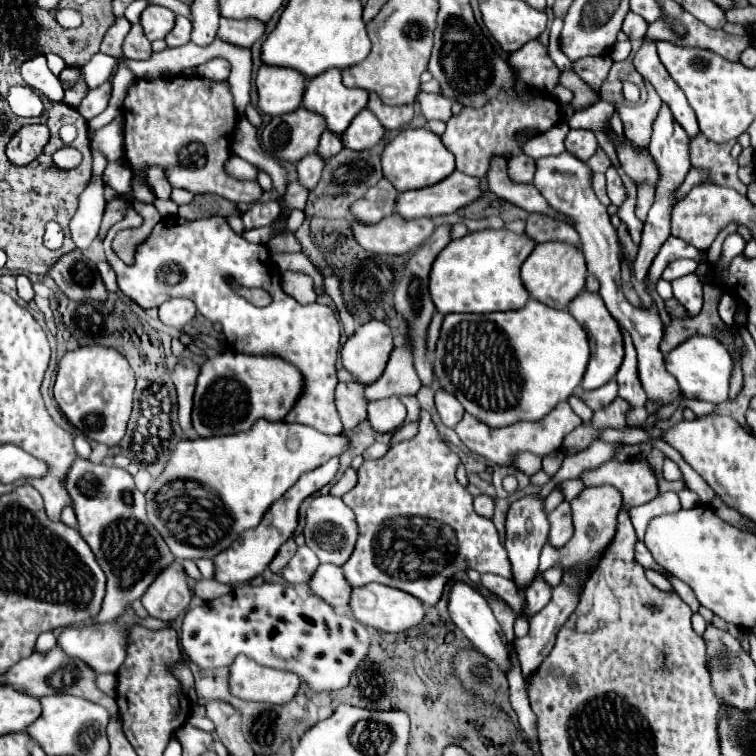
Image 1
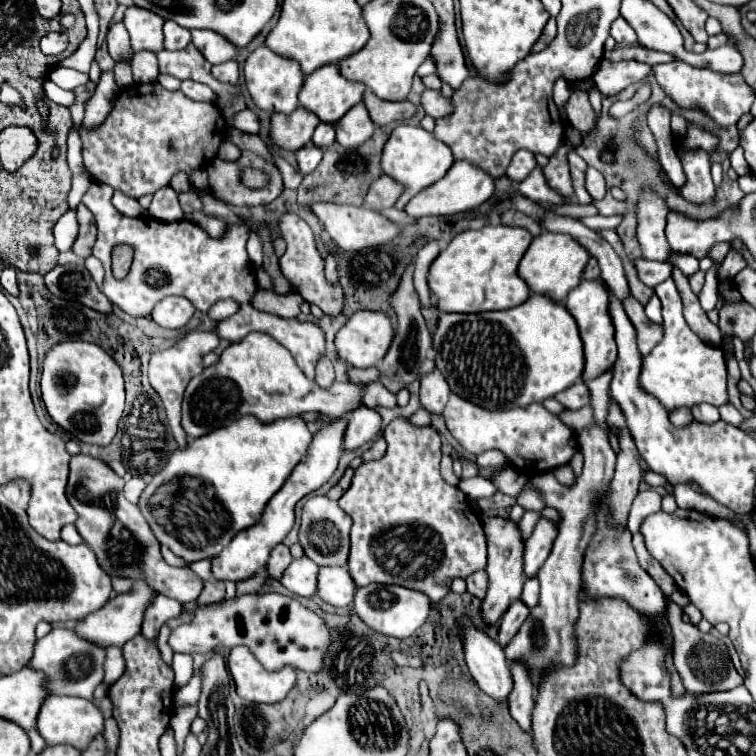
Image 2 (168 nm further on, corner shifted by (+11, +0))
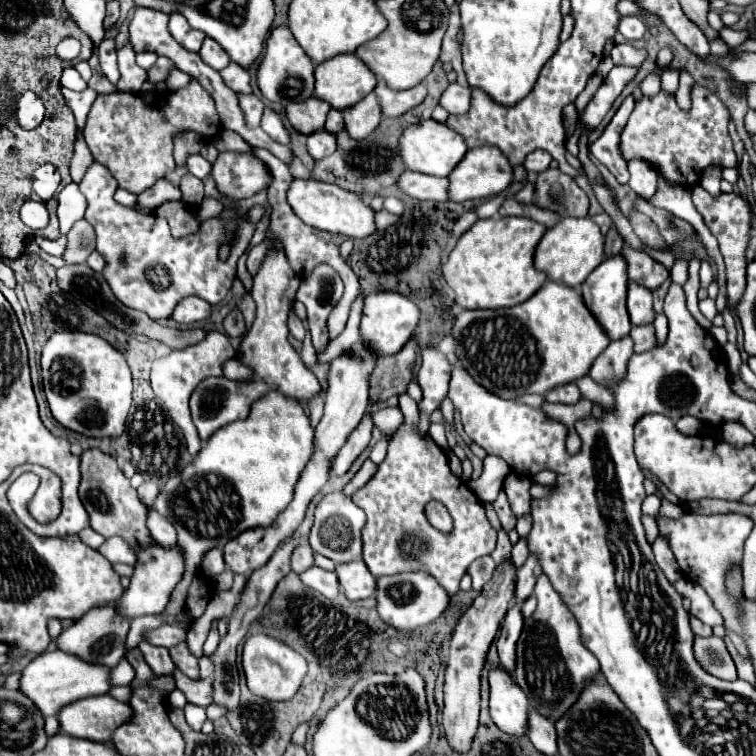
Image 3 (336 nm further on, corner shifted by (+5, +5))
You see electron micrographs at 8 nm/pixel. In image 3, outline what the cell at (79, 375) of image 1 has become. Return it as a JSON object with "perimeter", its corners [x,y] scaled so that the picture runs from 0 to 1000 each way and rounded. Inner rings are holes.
{"perimeter":[[[70,442],[54,466],[57,513],[70,553],[104,574],[120,579],[155,579],[165,569],[173,540],[173,492],[157,463],[126,442]]]}

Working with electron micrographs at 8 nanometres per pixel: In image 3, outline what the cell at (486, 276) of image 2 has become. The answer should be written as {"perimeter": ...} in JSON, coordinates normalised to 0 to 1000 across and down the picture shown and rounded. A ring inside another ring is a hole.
{"perimeter":[[[697,288],[631,291],[602,323],[594,344],[583,352],[586,368],[610,407],[673,407],[700,397],[724,370],[705,354],[705,333],[721,310],[721,299]]]}

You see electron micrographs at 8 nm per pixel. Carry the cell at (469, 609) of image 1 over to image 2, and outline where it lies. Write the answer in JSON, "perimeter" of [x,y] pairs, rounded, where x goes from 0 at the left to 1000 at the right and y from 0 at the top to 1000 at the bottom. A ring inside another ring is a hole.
{"perimeter":[[[618,816],[610,819],[610,845],[618,882],[634,911],[649,925],[671,930],[679,911],[679,898],[665,858],[636,832],[628,832]]]}

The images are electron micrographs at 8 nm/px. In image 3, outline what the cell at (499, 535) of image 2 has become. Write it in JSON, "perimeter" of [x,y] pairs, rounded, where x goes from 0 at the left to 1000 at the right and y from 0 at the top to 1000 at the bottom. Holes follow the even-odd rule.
{"perimeter":[[[665,741],[655,757],[652,765],[639,775],[636,786],[628,791],[626,802],[610,815],[602,839],[597,844],[597,860],[594,860],[594,876],[589,886],[589,934],[586,934],[586,963],[591,984],[599,995],[618,997],[626,984],[626,974],[631,968],[634,958],[634,894],[639,886],[642,865],[660,833],[663,820],[668,817],[673,802],[681,794],[681,749],[676,749],[676,741]]]}

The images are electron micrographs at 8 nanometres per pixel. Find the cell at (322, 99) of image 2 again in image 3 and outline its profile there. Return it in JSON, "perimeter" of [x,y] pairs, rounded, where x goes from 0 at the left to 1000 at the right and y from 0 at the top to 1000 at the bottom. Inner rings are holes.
{"perimeter":[[[451,71],[438,77],[438,82],[427,82],[417,90],[417,127],[435,135],[443,146],[456,146],[475,132],[480,132],[499,111],[496,98],[470,74],[470,71]]]}

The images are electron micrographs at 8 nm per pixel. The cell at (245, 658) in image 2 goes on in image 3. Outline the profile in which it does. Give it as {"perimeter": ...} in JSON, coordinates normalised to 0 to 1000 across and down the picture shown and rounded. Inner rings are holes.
{"perimeter":[[[335,839],[324,847],[319,878],[324,886],[329,913],[353,926],[382,926],[385,921],[390,921],[406,892],[403,870],[396,868],[390,860],[385,860],[380,852],[353,839]]]}

